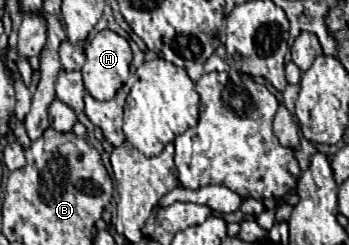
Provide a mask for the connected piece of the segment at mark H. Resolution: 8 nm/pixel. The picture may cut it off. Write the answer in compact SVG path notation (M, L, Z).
M102 30L88 44L88 60L82 68L84 86L96 100L110 100L130 75L132 50L126 38Z

